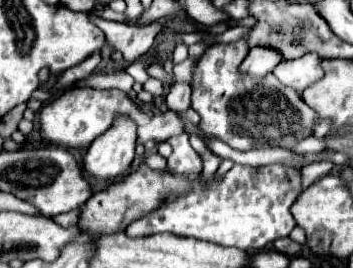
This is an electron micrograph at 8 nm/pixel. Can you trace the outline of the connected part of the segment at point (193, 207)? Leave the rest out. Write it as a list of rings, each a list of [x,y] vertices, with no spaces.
[[[188,133],[170,137],[172,155],[168,157],[168,167],[174,173],[190,177],[192,189],[186,197],[170,199],[160,209],[148,213],[146,217],[128,225],[128,237],[148,237],[156,233],[172,233],[178,237],[194,237],[210,241],[222,247],[238,247],[244,251],[260,251],[268,243],[280,237],[288,237],[296,227],[296,221],[290,213],[294,199],[302,191],[300,169],[268,165],[268,167],[244,167],[234,165],[222,181],[212,181],[210,187],[204,187],[202,181],[202,163],[198,153],[190,147]]]

